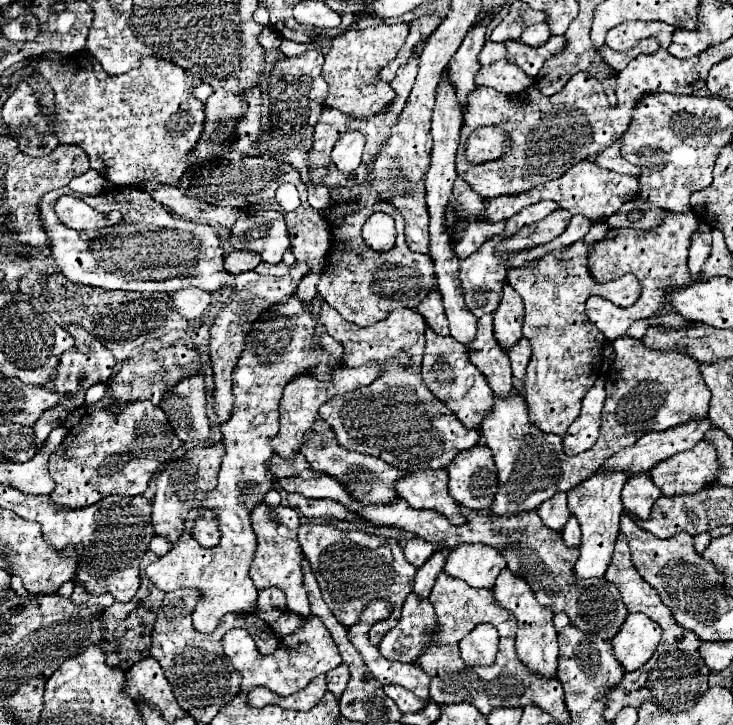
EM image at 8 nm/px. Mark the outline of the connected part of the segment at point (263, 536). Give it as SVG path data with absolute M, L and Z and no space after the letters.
M260 504L256 510L252 510L252 528L258 538L258 548L250 566L250 578L258 590L280 588L286 594L286 610L308 616L310 604L308 604L308 594L304 590L304 570L302 570L304 552L296 538L300 516L290 506L282 506L280 508L282 512L276 510L278 508L270 508L266 504Z

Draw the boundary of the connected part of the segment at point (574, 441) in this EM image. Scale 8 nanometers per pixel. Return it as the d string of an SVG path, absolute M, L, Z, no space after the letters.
M598 376L592 390L582 400L582 412L580 416L570 424L566 436L564 436L564 452L568 456L576 456L588 448L594 446L598 440L600 430L600 412L604 404L604 376Z

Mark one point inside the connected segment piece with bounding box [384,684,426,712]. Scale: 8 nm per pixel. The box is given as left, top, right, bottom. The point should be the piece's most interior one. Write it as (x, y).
(406, 701)

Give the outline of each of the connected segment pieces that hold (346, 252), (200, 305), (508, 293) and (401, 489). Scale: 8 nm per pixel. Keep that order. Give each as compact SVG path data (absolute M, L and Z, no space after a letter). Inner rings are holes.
M376 202L360 212L346 214L342 224L332 226L328 268L320 274L318 294L342 314L344 320L370 326L384 320L392 310L418 308L424 296L434 288L434 262L426 254L416 254L404 242L404 218L394 206ZM386 212L396 220L396 242L390 252L374 252L362 238L362 226L370 214Z
M186 288L186 290L178 292L178 294L170 294L170 298L174 300L176 310L188 320L200 318L202 312L212 302L212 294L204 292L204 290L198 290L198 288Z
M506 282L504 290L502 290L502 300L498 304L498 310L494 312L494 336L496 336L496 340L504 348L512 346L516 340L522 338L522 322L524 322L522 298Z
M418 470L406 474L394 484L400 498L404 498L412 508L428 508L442 512L452 524L462 524L464 516L458 504L448 492L448 472L446 470Z

